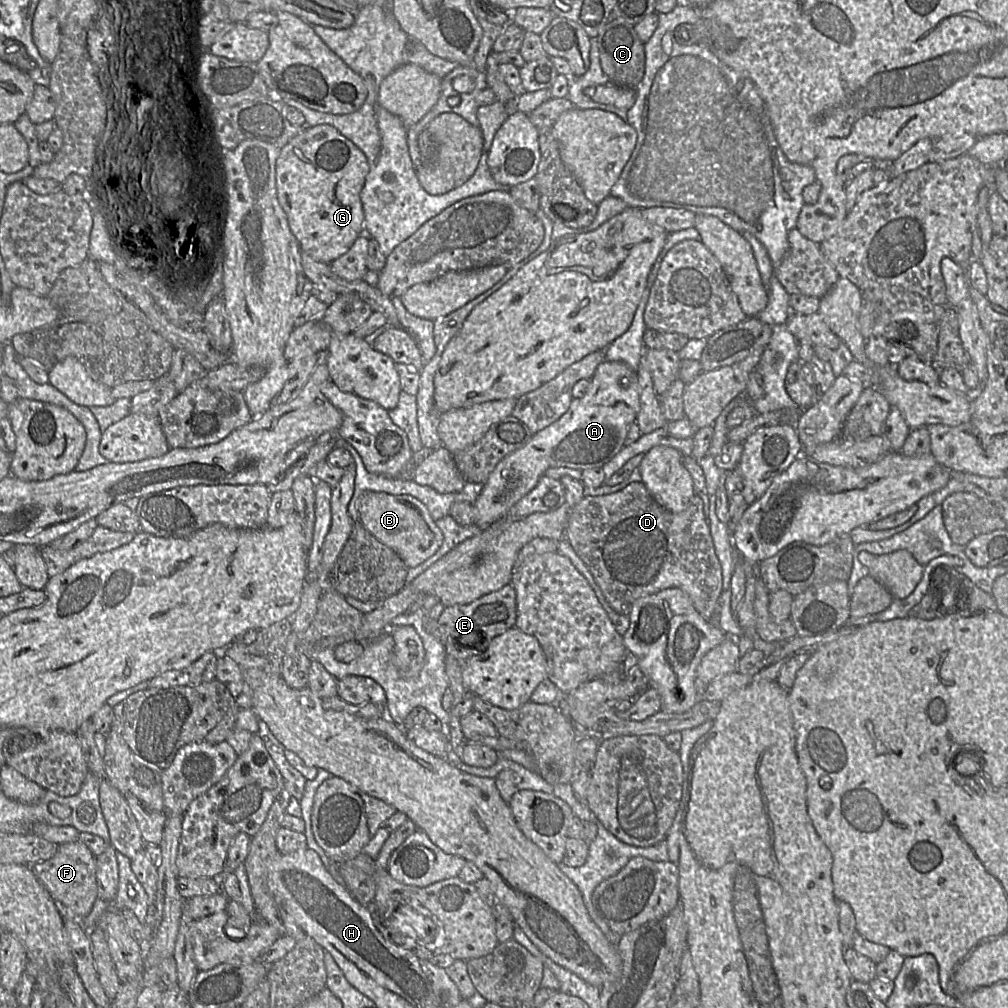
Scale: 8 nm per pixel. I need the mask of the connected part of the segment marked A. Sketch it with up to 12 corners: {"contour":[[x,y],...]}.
{"contour":[[601,362],[581,398],[504,457],[474,502],[502,519],[550,468],[602,468],[640,408],[635,371]]}

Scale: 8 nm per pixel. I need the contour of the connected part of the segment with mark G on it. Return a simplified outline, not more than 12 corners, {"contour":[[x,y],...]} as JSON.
{"contour":[[331,125],[280,149],[277,199],[301,253],[364,234],[365,154]]}

